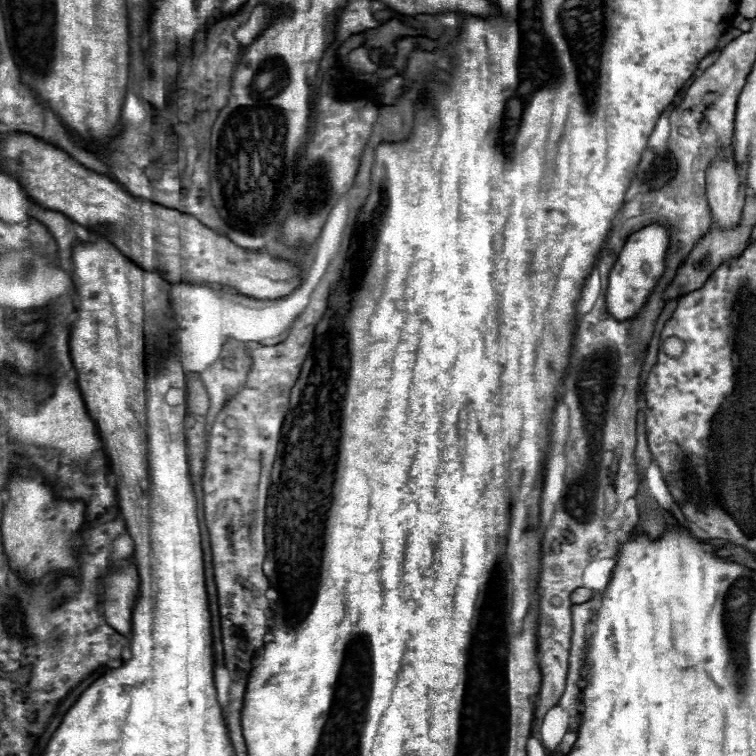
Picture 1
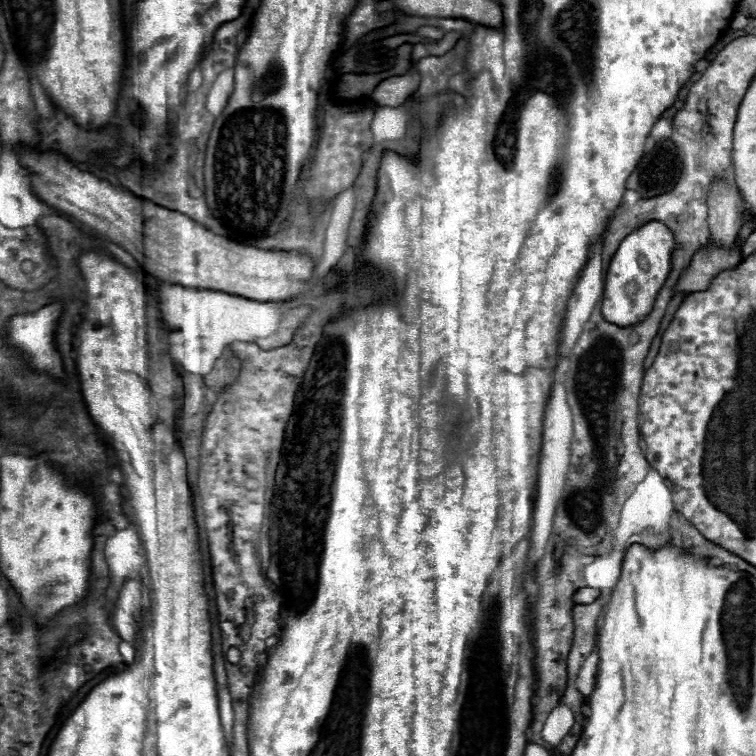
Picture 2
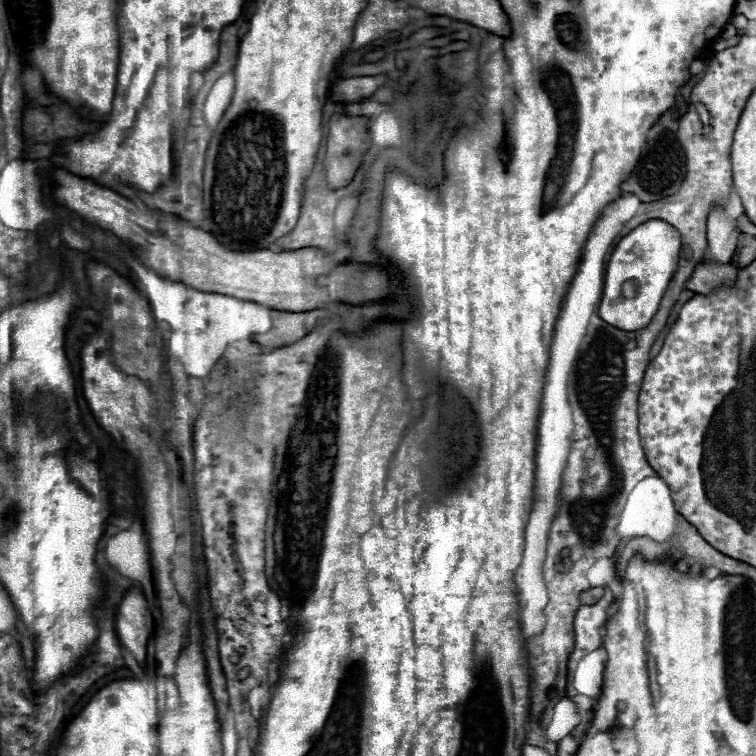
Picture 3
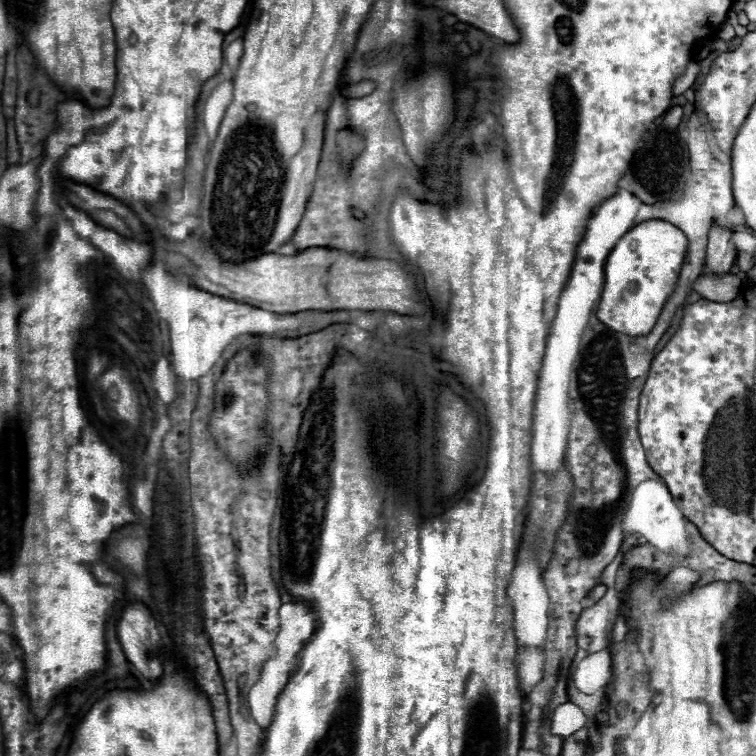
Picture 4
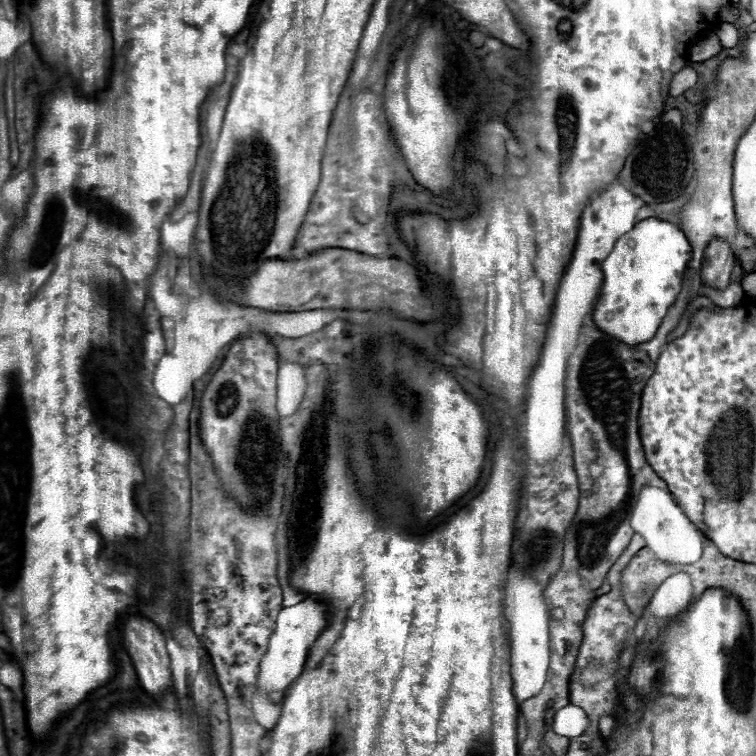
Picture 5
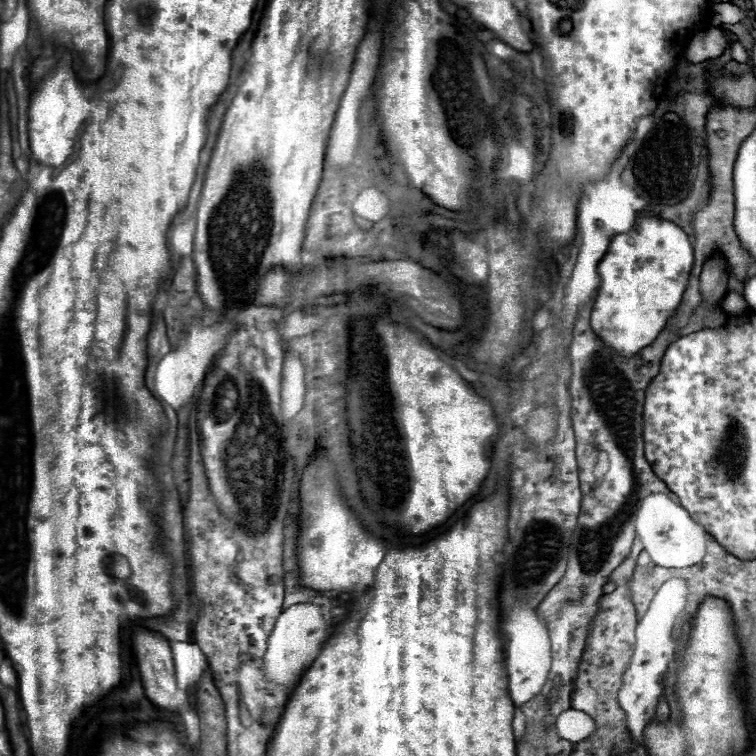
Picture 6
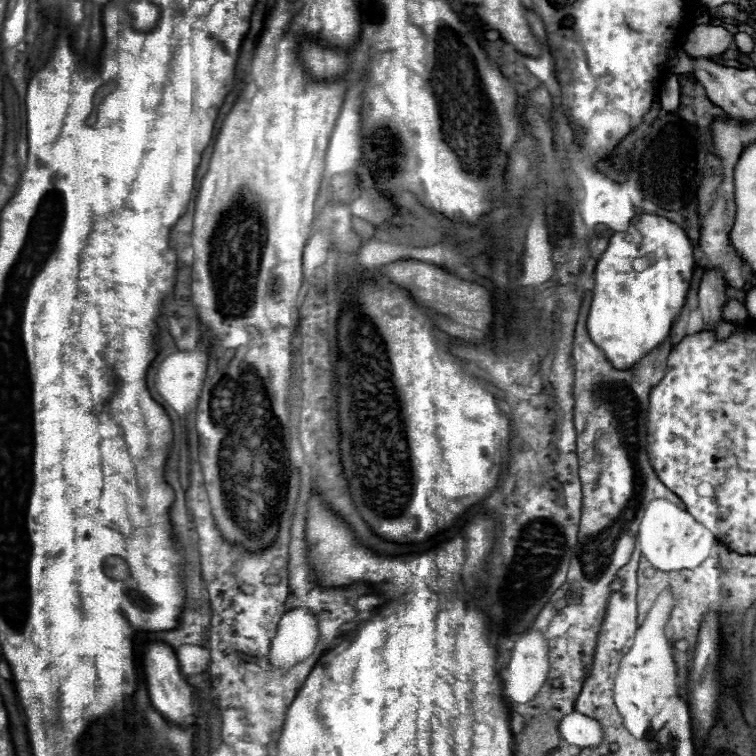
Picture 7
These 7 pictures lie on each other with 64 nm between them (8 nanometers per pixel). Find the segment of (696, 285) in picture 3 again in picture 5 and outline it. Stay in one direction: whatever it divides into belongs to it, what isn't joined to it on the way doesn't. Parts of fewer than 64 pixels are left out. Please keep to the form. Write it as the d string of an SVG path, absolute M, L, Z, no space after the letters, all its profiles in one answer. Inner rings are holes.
M730 282L728 288L724 288L724 290L716 290L716 288L702 284L702 292L704 292L704 296L708 296L714 304L718 304L722 308L734 308L744 300L744 290L742 290L740 282Z

